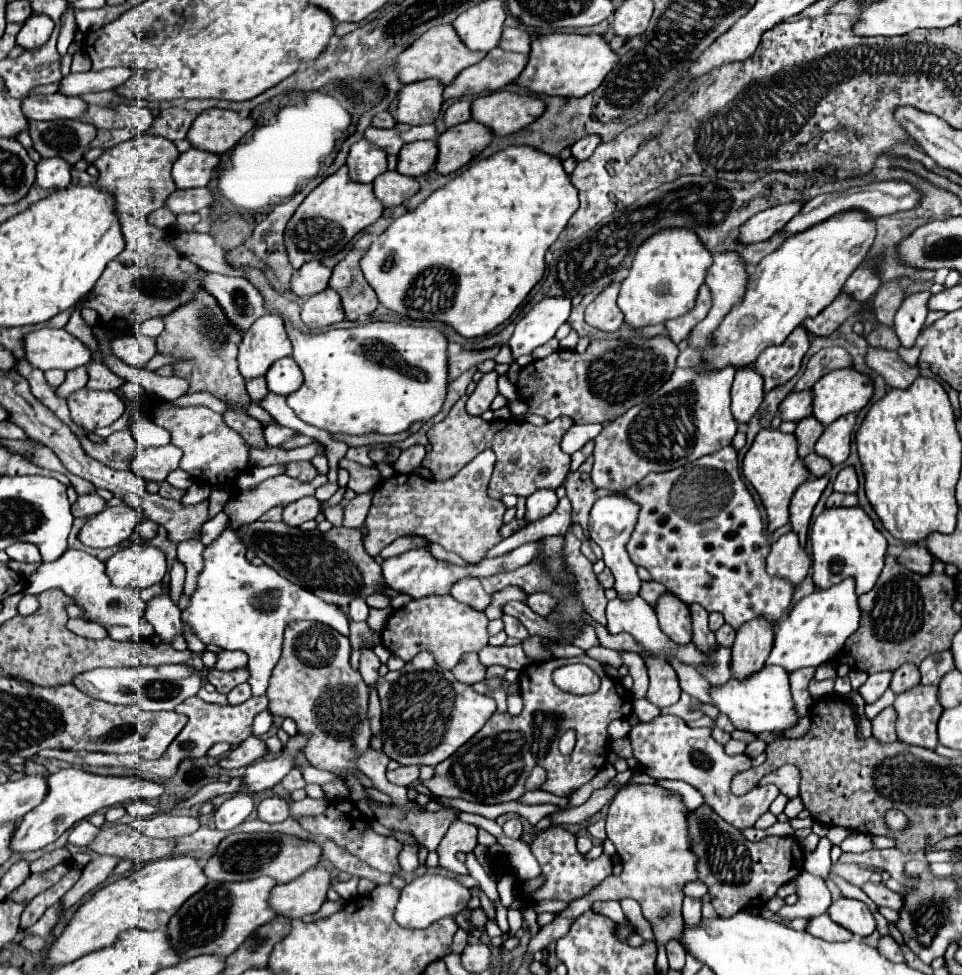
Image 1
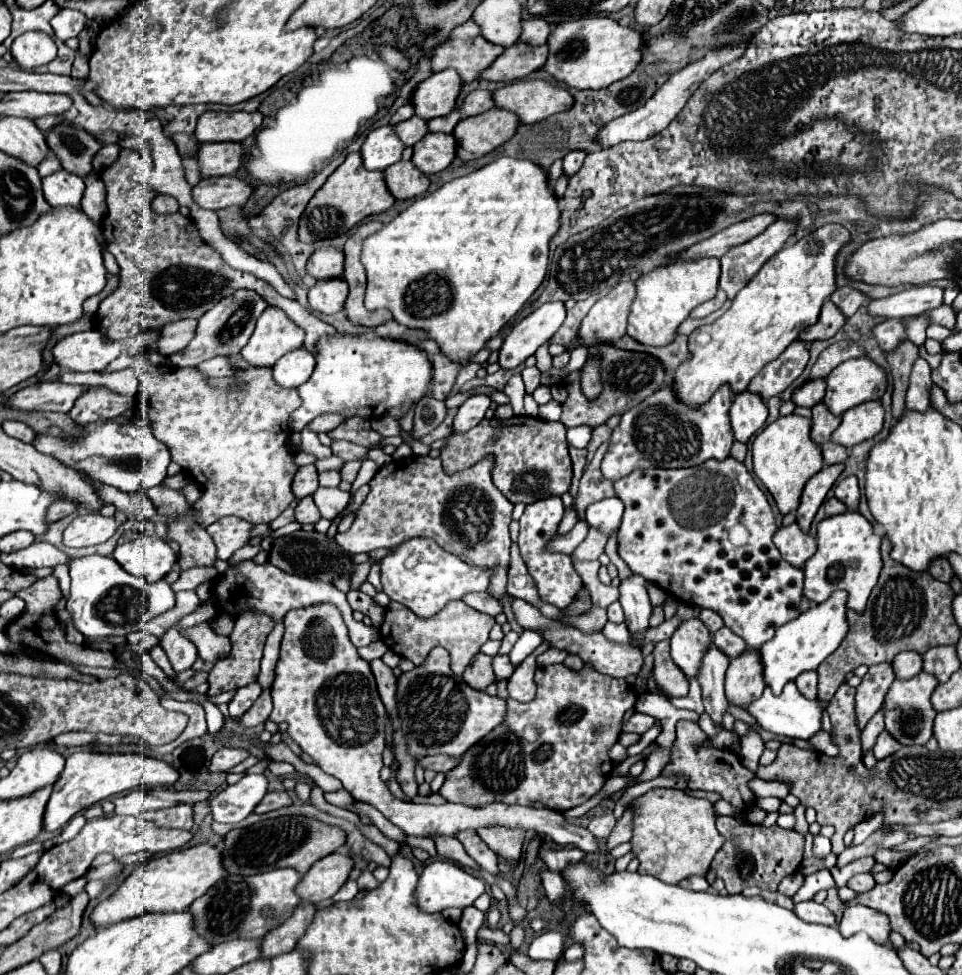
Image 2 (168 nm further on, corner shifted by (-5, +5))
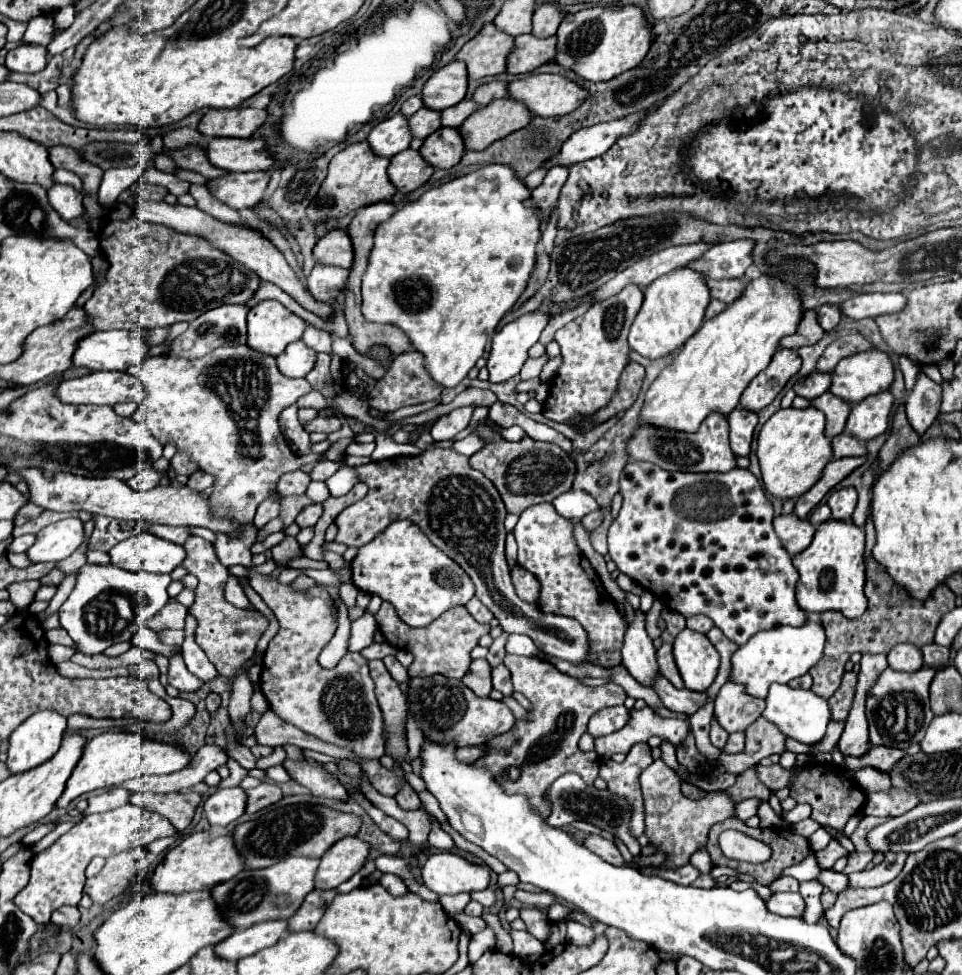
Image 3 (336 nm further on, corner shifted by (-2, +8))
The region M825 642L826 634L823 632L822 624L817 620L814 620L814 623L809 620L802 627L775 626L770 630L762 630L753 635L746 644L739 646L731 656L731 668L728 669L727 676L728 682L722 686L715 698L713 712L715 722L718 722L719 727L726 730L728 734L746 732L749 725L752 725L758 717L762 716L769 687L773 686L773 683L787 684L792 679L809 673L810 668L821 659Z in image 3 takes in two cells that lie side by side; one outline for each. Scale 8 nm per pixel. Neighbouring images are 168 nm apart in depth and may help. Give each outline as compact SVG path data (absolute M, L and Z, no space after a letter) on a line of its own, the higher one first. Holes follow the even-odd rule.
M809 620L802 627L775 626L770 630L759 631L732 654L727 680L743 686L744 693L751 695L751 698L765 700L773 683L787 684L809 673L810 668L821 659L825 642L826 634L817 620L814 623Z
M726 682L715 698L714 720L728 734L746 732L765 709L765 700L751 698L745 694L743 686Z

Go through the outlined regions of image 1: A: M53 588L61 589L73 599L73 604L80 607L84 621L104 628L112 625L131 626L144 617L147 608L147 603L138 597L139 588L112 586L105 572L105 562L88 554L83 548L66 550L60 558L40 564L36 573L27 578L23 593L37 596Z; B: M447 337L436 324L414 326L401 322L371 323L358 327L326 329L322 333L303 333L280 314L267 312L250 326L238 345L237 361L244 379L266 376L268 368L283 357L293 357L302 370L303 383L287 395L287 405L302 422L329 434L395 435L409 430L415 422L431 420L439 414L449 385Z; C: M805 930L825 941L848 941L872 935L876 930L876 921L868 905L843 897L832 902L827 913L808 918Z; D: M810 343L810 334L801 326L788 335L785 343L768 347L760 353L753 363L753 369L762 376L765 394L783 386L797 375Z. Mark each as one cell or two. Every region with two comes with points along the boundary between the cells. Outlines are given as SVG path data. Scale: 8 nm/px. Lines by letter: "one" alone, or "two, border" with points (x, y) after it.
A: one
B: two, border (285, 320), (283, 325), (291, 344), (291, 355)
C: two, border (826, 913), (840, 925), (854, 936)
D: one

